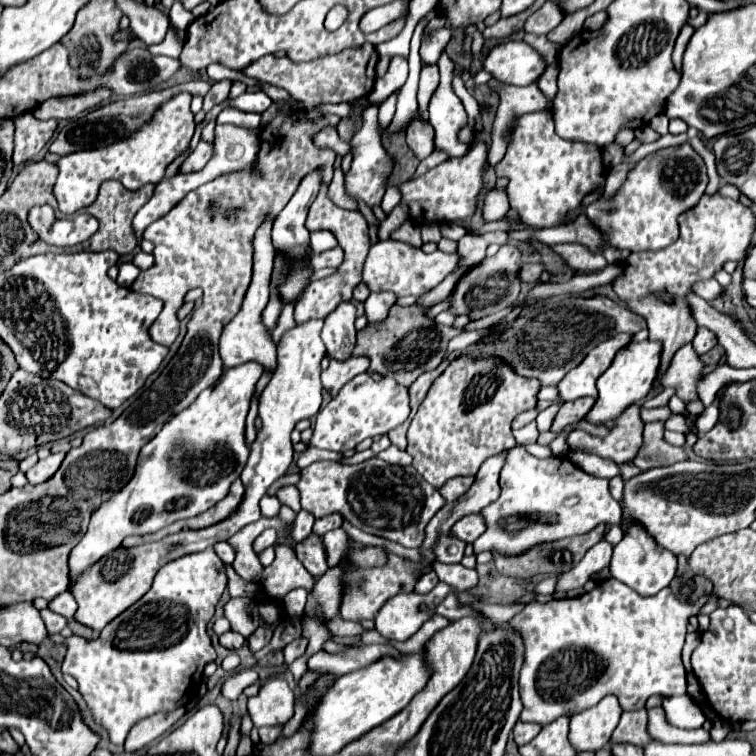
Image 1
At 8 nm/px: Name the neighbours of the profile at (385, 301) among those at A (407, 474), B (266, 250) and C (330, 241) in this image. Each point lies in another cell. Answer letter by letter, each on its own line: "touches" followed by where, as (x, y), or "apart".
A: apart
B: apart
C: apart

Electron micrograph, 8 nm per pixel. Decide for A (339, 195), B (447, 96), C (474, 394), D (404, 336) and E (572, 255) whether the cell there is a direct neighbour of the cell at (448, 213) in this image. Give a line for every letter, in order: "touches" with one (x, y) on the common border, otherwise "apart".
A: apart
B: touches (461, 155)
C: apart
D: apart
E: apart

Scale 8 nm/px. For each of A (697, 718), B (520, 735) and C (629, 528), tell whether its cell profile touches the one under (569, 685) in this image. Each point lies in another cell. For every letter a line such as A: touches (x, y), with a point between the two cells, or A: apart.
A: touches (674, 695)
B: touches (531, 722)
C: touches (637, 591)

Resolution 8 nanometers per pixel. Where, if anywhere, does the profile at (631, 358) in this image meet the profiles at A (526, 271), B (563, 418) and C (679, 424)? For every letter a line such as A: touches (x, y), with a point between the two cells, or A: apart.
A: apart
B: touches (590, 408)
C: apart

